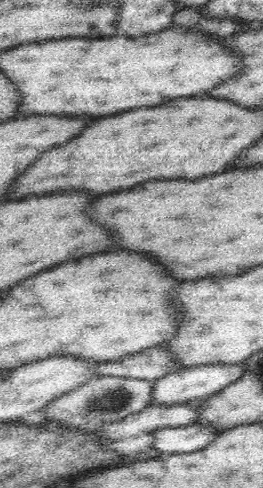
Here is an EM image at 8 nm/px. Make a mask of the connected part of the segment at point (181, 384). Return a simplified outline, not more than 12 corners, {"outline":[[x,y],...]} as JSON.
{"outline":[[246,366],[181,368],[154,382],[152,405],[199,405]]}

